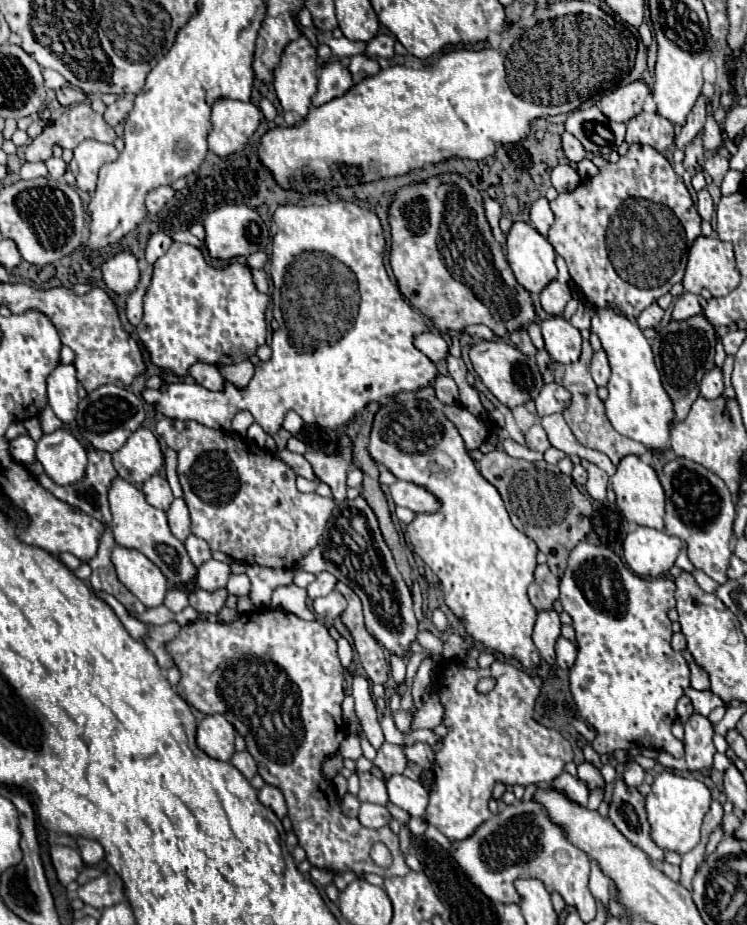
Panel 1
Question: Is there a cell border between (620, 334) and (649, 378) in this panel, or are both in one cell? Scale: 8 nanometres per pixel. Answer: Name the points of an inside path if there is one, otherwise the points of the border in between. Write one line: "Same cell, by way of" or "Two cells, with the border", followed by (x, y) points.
Same cell, by way of (635, 356)

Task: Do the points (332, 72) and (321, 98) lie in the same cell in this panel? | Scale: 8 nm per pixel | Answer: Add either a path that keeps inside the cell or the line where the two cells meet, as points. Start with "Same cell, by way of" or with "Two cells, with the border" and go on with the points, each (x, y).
Same cell, by way of (323, 85)

